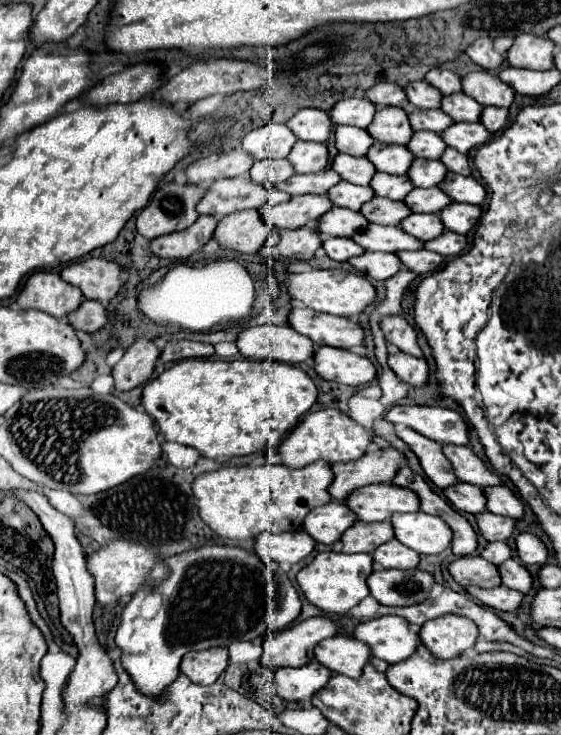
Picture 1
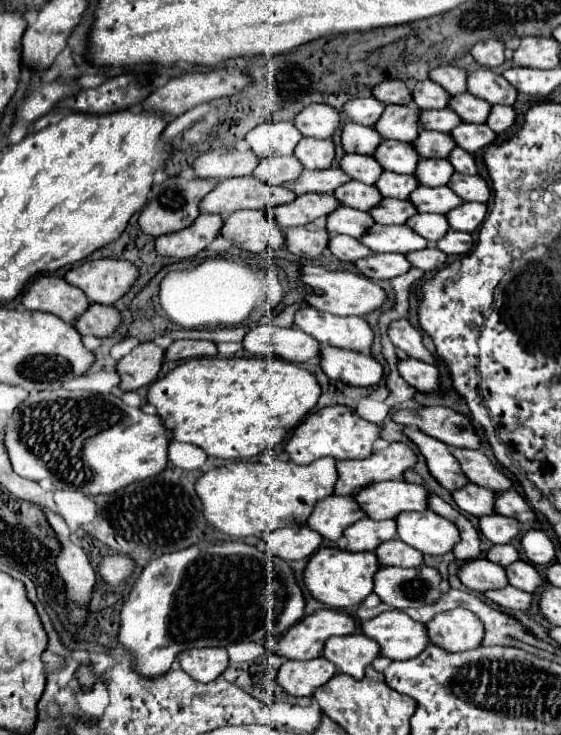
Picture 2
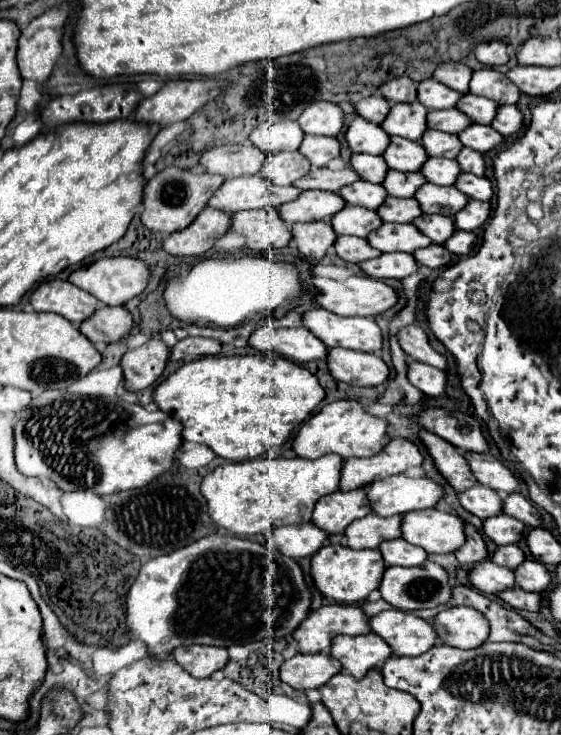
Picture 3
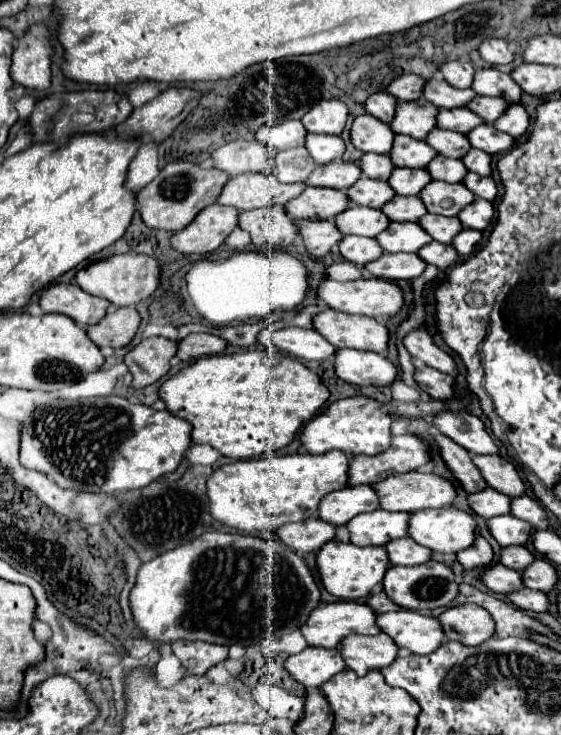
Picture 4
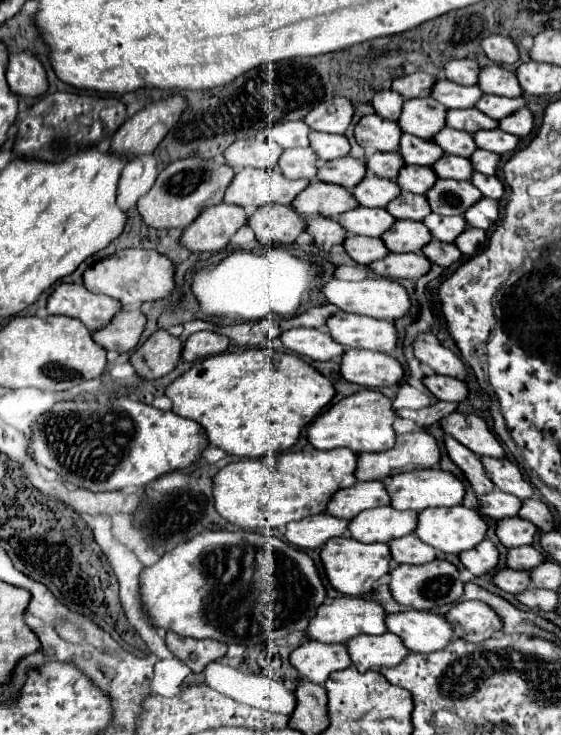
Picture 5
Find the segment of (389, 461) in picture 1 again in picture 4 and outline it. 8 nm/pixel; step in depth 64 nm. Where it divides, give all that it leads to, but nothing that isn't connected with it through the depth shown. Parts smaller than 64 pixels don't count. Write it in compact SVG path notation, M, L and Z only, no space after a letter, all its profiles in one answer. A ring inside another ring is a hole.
M412 434L392 438L386 452L376 456L354 456L348 462L348 486L376 484L390 474L410 472L430 460L428 446Z

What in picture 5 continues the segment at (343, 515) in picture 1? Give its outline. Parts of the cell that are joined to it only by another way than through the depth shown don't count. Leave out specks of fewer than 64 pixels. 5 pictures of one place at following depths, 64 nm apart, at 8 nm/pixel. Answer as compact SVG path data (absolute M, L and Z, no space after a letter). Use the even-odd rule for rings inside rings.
M356 482L350 488L338 490L326 504L326 512L334 518L352 520L356 514L368 508L388 504L388 494L382 482Z

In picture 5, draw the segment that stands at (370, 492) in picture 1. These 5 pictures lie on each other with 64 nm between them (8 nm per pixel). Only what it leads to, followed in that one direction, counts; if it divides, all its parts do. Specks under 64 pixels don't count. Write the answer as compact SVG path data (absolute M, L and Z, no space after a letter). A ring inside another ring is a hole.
M414 470L414 472L396 474L384 482L384 488L390 496L390 506L396 510L420 512L424 508L436 508L436 506L458 506L464 498L462 482L450 472L442 472L442 470Z

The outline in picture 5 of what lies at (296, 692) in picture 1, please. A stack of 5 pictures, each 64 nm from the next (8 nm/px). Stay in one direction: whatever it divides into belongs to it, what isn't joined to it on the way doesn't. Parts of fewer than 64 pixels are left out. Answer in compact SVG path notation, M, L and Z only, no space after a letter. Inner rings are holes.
M308 640L290 654L290 664L302 678L324 684L332 672L348 668L350 660L344 644L316 644L314 640Z

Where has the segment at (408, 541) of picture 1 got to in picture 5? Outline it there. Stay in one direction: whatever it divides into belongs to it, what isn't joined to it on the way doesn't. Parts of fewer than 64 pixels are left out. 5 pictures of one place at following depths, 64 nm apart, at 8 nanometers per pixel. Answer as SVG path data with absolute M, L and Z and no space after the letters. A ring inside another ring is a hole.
M452 506L452 508L426 508L418 514L418 524L414 534L428 546L444 552L444 554L460 554L464 550L470 550L472 546L480 544L486 536L486 522L476 510L464 508L464 506Z

